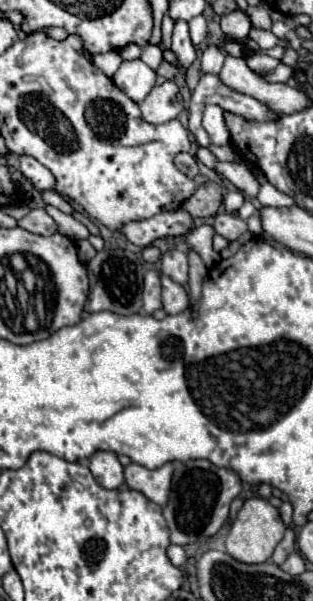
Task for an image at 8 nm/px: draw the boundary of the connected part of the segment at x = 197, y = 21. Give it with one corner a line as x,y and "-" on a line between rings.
204,16
193,17
189,21
189,29
191,29
191,41
193,41
193,45
199,45
207,35
207,21

